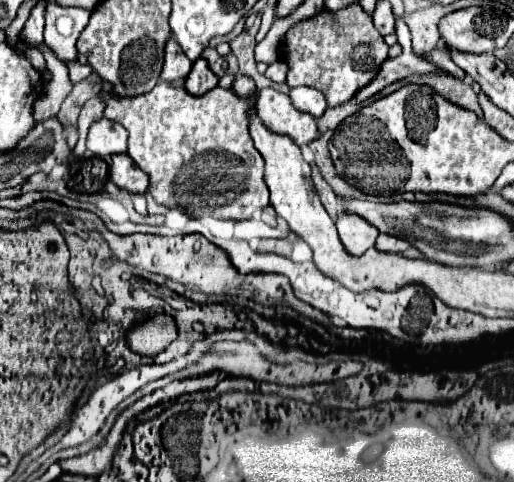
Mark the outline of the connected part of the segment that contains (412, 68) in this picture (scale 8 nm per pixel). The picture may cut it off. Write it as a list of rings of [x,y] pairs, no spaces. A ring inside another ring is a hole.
[[[397,19],[397,39],[403,47],[403,53],[397,59],[387,59],[381,67],[381,71],[377,73],[377,79],[373,79],[373,83],[369,83],[369,87],[361,89],[361,93],[355,95],[357,101],[367,101],[371,97],[375,97],[377,93],[381,93],[387,85],[401,81],[405,77],[411,75],[437,75],[441,73],[441,69],[437,69],[433,63],[429,63],[427,59],[419,57],[413,53],[411,49],[411,33],[405,27],[405,23],[401,19]]]

